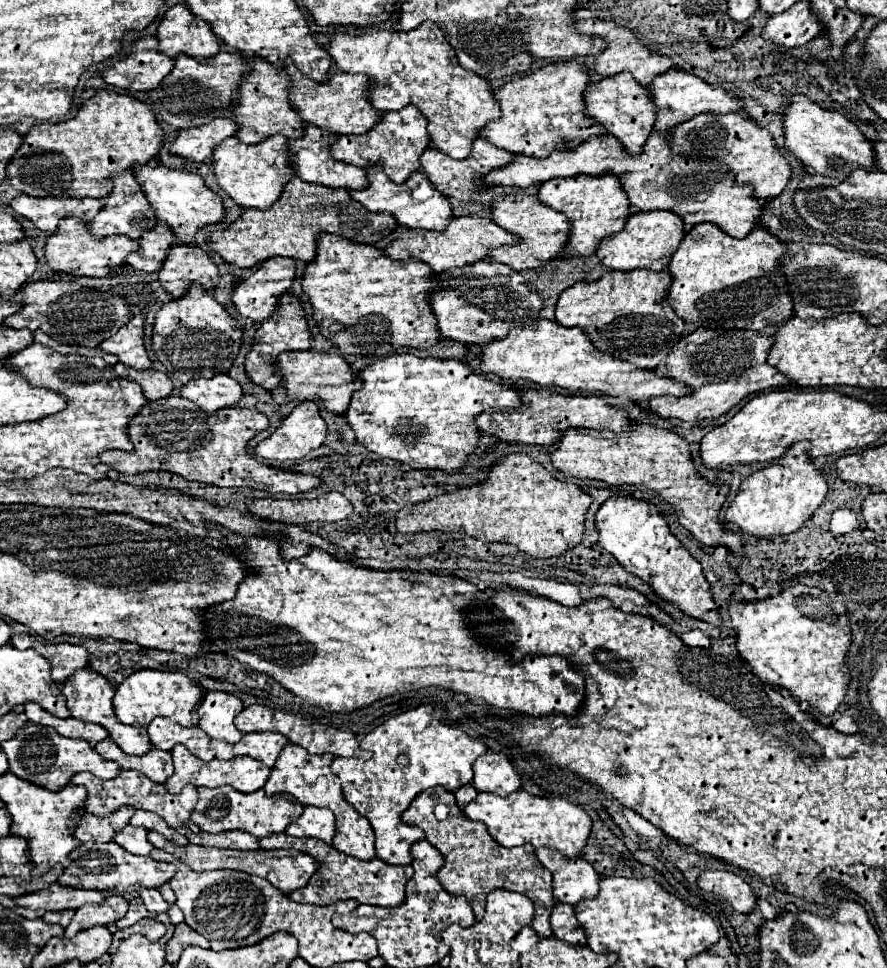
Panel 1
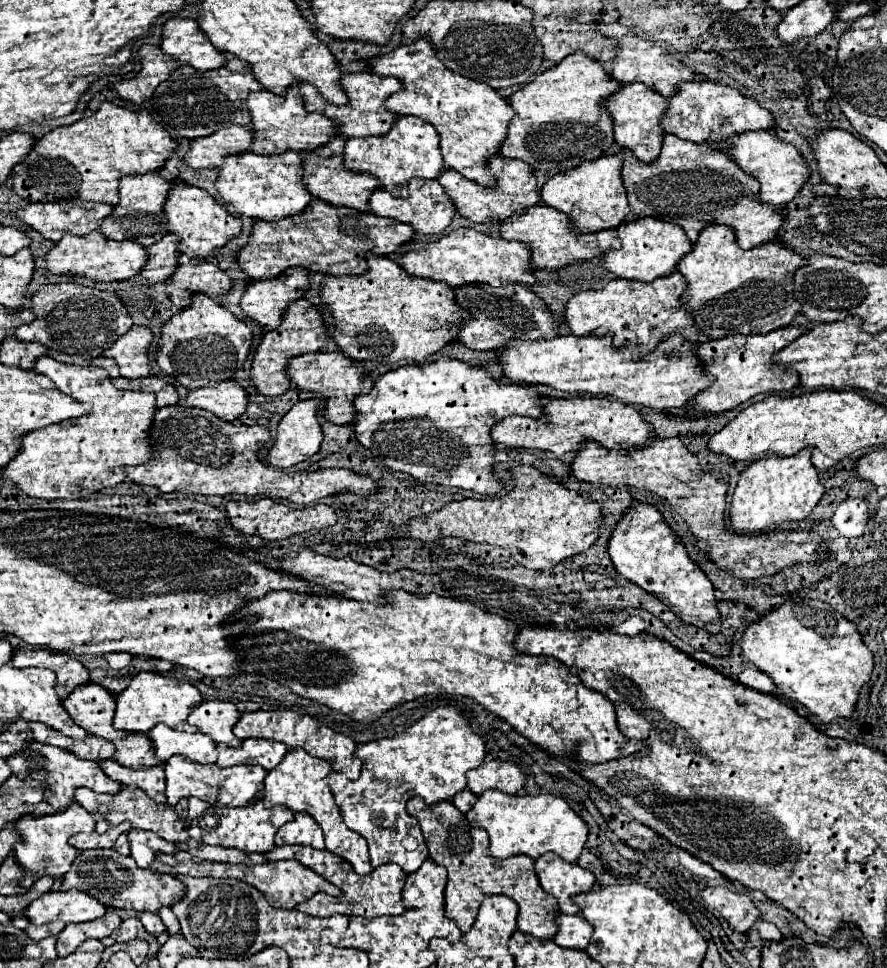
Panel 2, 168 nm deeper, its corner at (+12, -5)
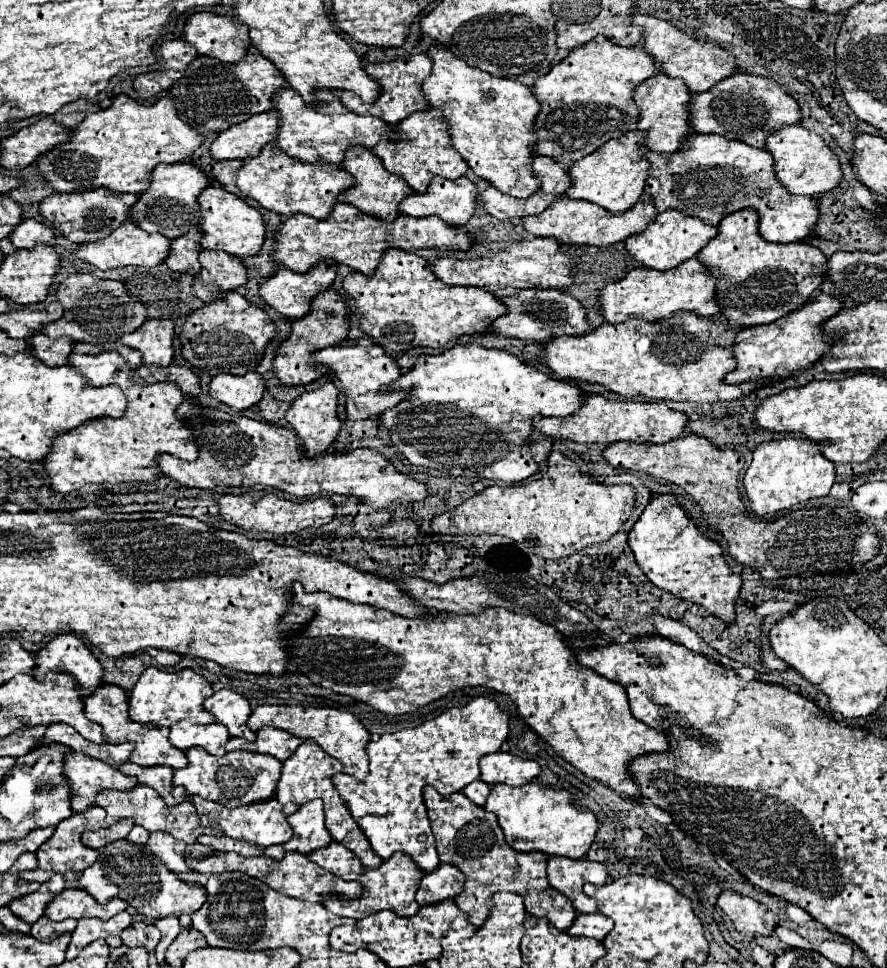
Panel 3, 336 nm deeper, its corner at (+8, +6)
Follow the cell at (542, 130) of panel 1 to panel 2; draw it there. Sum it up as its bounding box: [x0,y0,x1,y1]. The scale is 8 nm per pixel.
[500,52,622,182]

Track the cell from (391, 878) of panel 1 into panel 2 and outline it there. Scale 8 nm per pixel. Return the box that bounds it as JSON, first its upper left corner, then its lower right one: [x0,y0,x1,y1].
[264,846,406,918]

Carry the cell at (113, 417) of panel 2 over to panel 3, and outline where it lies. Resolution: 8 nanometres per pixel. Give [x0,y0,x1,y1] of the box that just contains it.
[42,351,198,493]

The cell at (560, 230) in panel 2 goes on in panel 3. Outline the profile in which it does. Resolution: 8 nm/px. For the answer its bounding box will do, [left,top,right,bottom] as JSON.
[522,195,658,247]

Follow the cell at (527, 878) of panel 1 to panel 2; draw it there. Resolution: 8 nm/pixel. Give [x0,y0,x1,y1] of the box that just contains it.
[408,798,558,938]

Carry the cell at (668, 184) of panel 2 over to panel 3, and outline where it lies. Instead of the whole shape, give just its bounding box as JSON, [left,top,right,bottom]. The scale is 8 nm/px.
[642,133,818,243]

